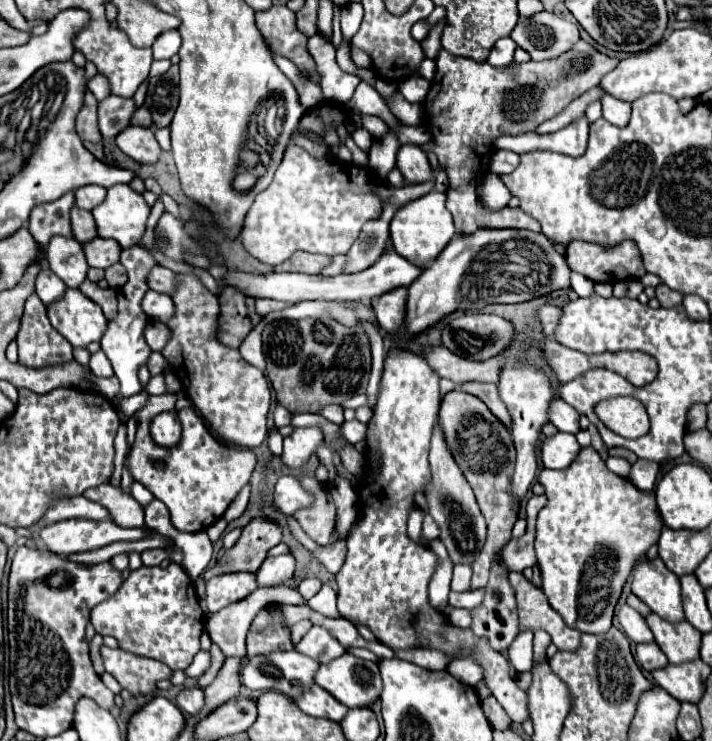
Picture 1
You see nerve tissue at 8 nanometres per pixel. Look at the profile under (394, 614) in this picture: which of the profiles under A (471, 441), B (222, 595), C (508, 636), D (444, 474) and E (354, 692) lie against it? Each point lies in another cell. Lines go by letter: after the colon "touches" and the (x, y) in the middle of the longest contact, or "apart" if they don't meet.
A: touches (438, 411)
B: apart
C: touches (486, 641)
D: touches (428, 456)
E: apart

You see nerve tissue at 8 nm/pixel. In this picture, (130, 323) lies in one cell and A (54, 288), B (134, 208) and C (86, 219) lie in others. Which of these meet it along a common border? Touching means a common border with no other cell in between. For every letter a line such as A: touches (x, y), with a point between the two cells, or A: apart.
A: apart
B: touches (130, 246)
C: apart

